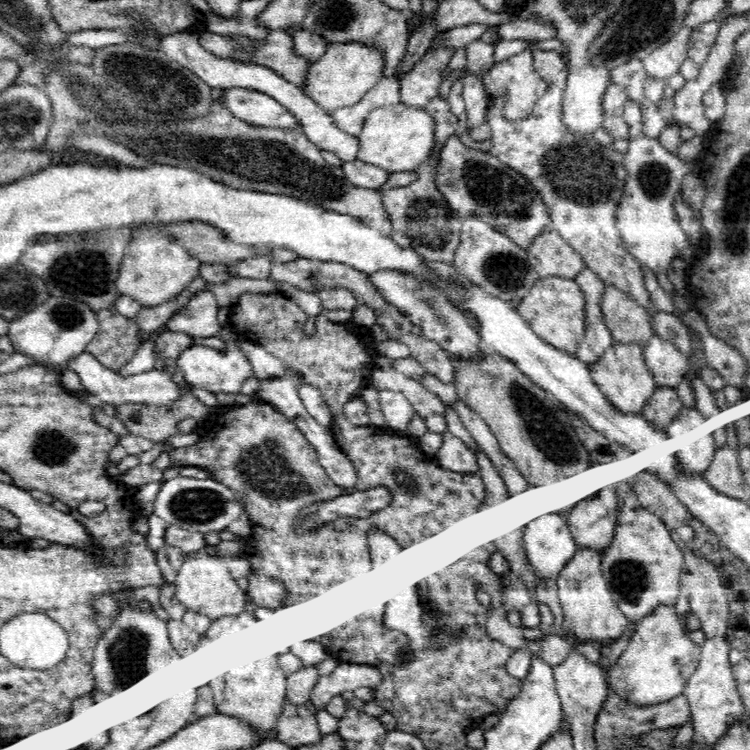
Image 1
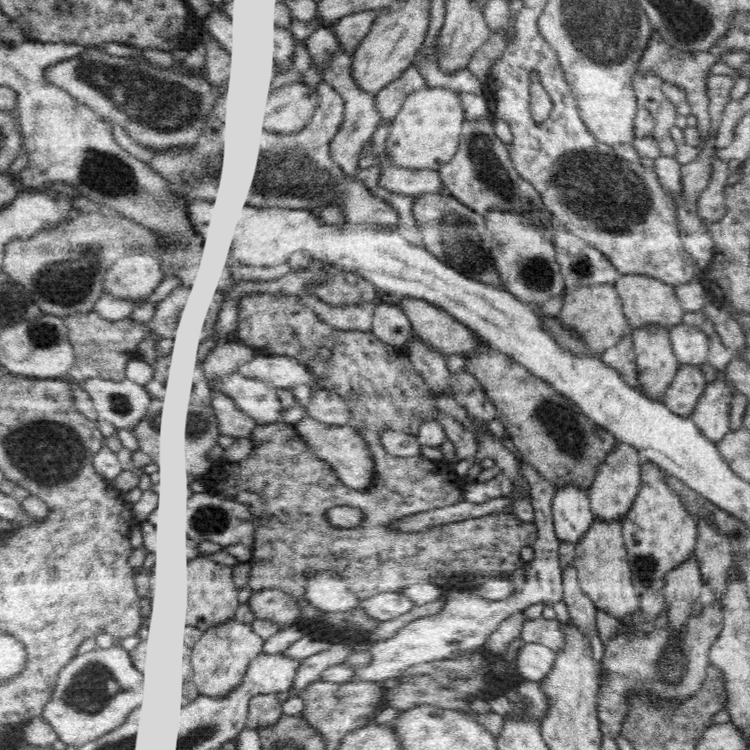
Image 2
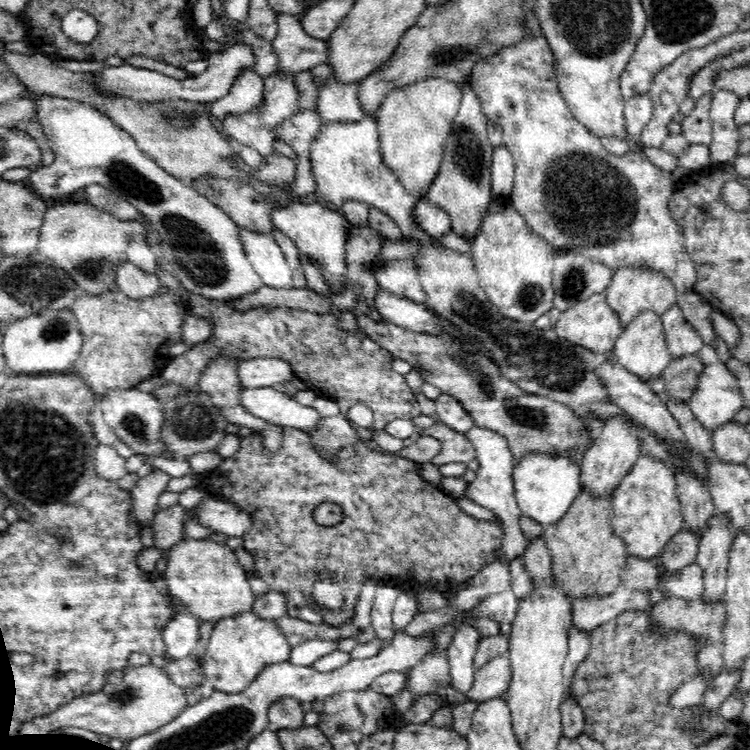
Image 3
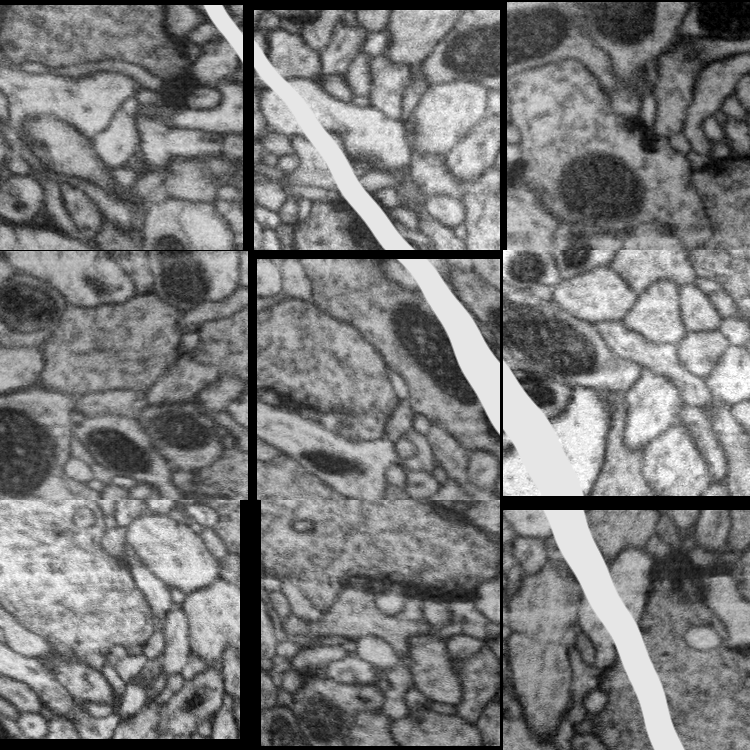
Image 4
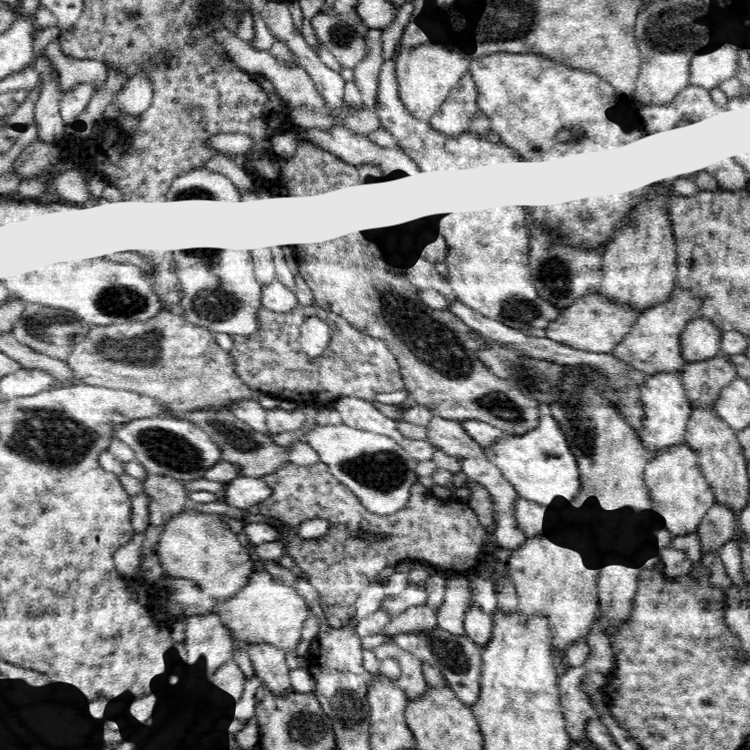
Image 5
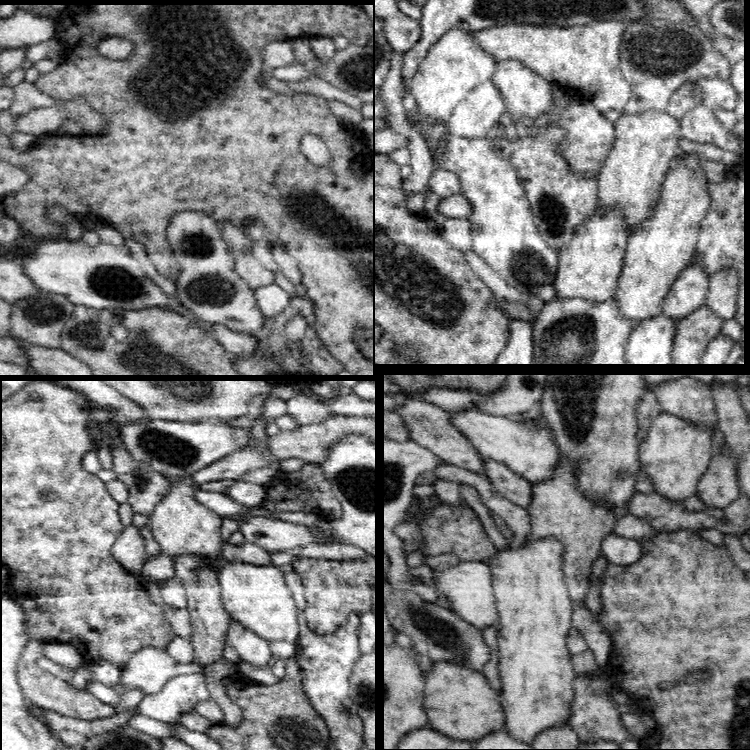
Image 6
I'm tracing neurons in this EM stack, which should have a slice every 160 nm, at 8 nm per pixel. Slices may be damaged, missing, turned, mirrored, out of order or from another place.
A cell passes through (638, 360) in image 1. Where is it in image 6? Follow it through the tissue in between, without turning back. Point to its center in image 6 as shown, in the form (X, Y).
(663, 246)

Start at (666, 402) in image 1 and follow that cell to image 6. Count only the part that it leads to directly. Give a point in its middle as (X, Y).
(694, 333)

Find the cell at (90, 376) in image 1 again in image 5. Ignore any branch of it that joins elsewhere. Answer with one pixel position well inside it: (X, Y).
(171, 446)

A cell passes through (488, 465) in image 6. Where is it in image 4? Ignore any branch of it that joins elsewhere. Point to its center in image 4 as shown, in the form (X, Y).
(532, 553)

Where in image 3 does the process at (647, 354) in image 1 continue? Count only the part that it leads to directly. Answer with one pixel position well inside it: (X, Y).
(681, 338)

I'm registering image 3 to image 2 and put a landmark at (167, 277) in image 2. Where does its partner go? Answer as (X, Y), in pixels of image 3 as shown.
(193, 274)

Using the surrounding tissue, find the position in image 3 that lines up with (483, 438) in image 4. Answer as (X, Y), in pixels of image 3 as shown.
(490, 416)

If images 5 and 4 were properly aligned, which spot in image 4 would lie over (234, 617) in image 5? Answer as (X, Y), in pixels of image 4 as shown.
(197, 596)

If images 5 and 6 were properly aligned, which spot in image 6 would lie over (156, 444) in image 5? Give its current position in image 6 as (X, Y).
(146, 444)

